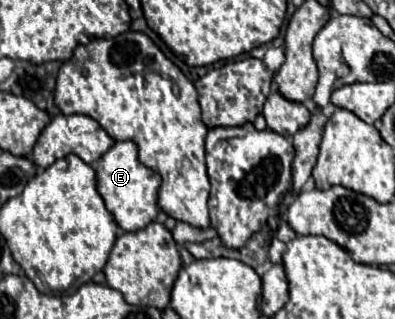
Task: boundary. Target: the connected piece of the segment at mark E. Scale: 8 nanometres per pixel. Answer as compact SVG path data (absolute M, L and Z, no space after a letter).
M115 142L99 160L97 160L97 188L99 194L107 206L107 210L115 216L115 222L125 232L135 232L145 228L149 222L153 222L159 214L157 194L161 186L161 176L139 162L137 144L127 142Z

